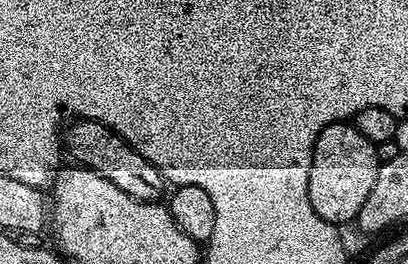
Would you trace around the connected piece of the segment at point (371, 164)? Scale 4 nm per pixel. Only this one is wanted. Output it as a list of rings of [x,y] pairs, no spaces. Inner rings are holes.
[[[339,121],[326,126],[312,148],[308,184],[310,207],[334,226],[344,227],[347,221],[355,222],[358,211],[362,211],[362,203],[366,203],[370,190],[374,188],[374,179],[378,179],[381,164],[375,143],[366,139],[355,124]]]

